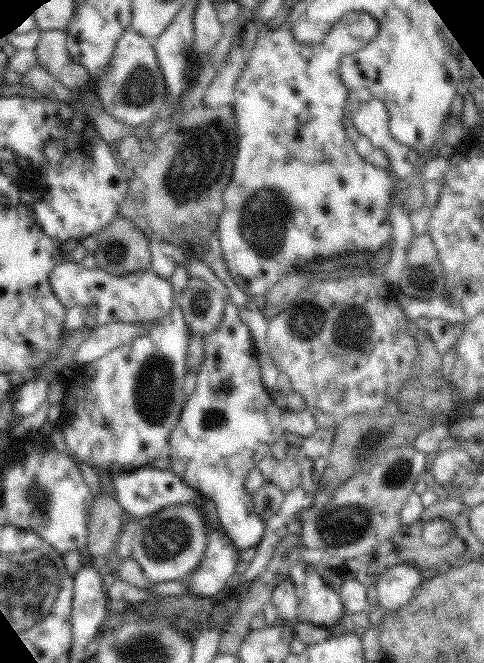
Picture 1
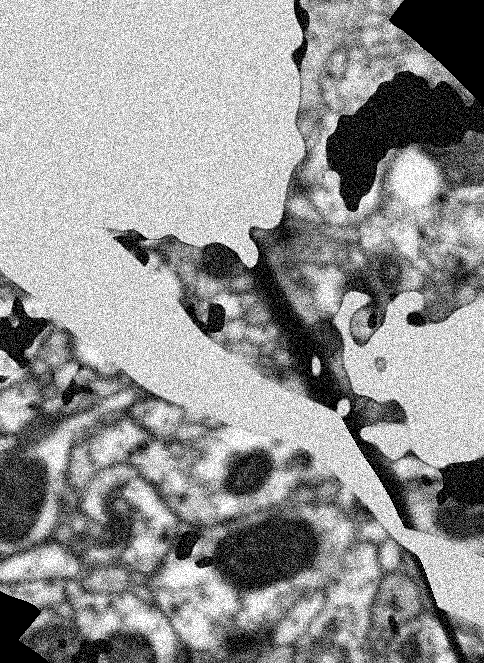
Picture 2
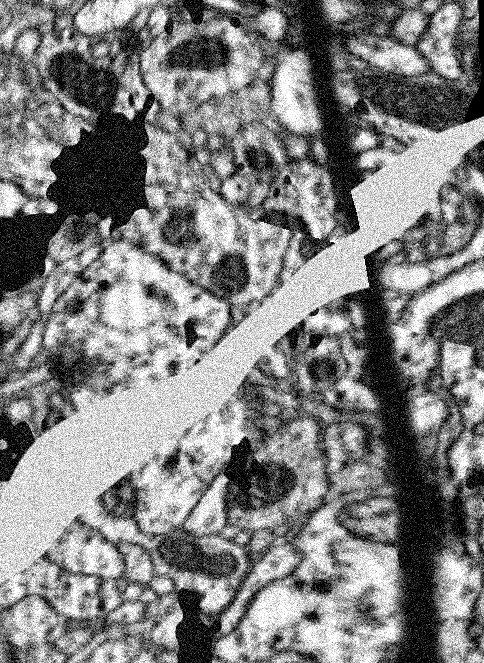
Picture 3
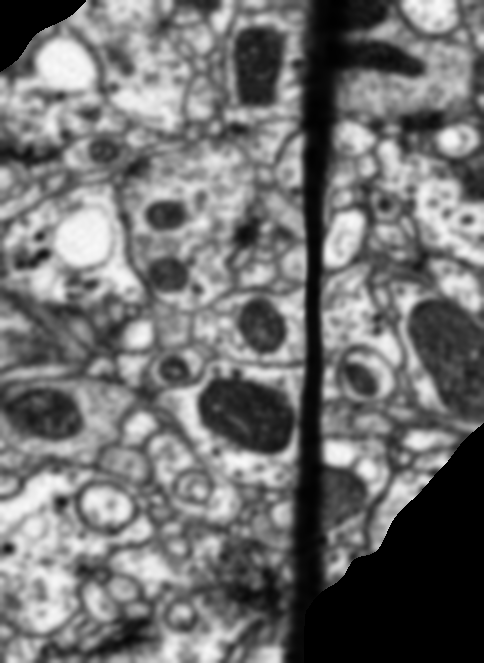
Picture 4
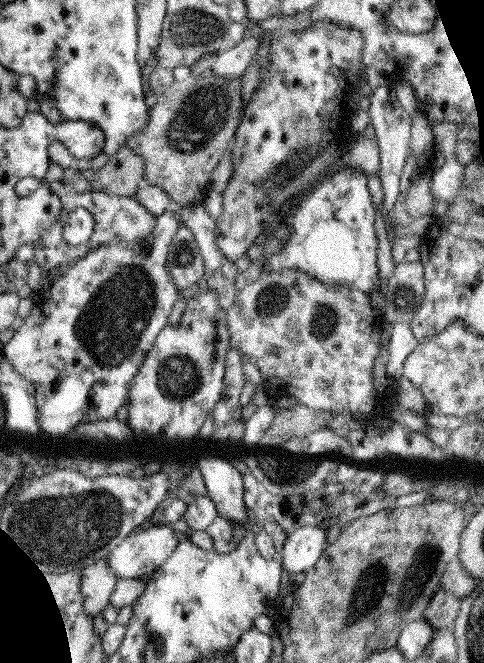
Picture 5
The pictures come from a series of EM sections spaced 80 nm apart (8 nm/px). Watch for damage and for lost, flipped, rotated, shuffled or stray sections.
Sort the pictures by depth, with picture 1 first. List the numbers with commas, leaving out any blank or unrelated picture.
1, 2, 5, 4, 3

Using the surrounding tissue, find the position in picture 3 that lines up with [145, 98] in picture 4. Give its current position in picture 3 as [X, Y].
[29, 165]

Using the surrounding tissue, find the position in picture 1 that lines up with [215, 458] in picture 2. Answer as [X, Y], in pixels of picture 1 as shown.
[235, 448]

